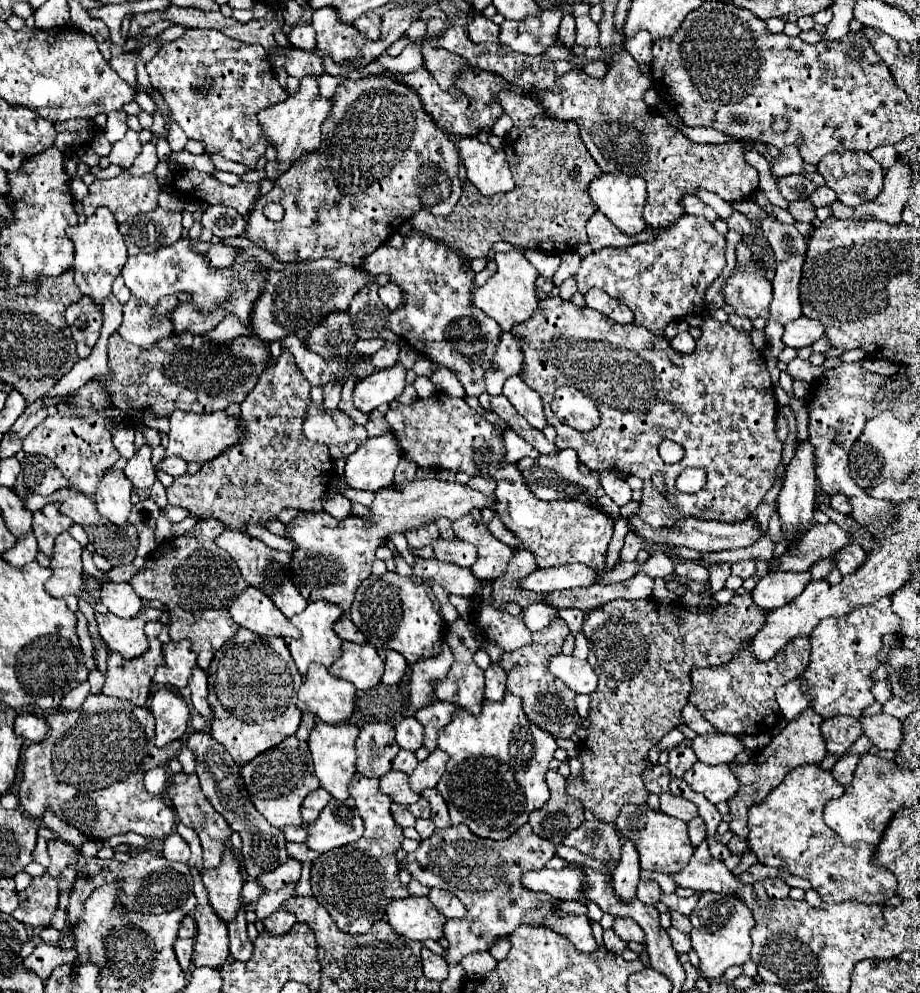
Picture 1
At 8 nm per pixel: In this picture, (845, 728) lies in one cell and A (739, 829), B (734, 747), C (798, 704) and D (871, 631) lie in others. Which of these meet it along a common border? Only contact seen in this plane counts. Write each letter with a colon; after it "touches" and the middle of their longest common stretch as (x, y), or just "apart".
A: touches (823, 737)
B: apart
C: apart
D: touches (842, 715)

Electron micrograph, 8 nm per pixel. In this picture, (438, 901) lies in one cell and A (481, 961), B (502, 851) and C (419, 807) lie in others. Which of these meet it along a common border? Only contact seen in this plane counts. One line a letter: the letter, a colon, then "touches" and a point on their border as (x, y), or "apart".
A: apart
B: touches (456, 897)
C: apart

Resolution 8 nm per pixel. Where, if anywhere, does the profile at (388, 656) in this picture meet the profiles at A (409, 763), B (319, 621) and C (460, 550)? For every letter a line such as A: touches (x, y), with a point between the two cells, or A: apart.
A: apart
B: apart
C: apart

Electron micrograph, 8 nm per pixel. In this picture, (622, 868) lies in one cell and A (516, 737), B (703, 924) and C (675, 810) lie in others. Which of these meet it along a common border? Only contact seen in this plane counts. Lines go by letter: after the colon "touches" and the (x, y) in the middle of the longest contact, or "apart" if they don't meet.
A: apart
B: apart
C: apart

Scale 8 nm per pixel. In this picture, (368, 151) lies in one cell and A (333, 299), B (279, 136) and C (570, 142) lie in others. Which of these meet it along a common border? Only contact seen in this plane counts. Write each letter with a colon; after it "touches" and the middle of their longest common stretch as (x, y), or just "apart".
A: touches (317, 258)
B: touches (321, 140)
C: touches (453, 207)

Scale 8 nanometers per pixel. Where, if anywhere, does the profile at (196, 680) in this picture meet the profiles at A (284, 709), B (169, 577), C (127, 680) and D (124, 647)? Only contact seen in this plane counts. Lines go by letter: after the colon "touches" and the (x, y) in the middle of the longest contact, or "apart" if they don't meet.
A: touches (207, 698)
B: touches (201, 669)
C: apart
D: apart

